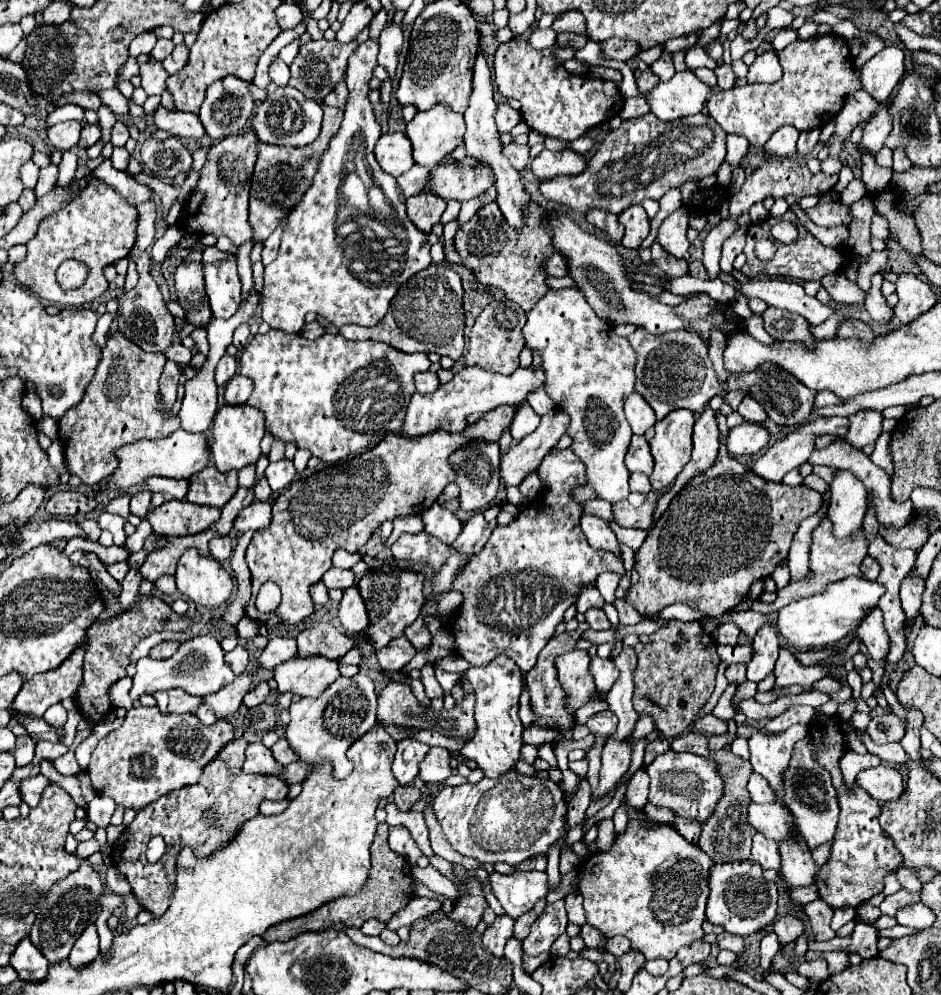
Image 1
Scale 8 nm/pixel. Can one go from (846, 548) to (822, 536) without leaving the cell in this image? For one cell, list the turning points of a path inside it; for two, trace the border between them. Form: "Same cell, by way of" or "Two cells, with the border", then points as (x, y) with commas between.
Same cell, by way of (834, 545)

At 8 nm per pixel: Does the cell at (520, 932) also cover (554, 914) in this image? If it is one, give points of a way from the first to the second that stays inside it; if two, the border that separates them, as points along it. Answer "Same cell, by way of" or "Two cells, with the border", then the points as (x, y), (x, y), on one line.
Two cells, with the border (521, 941), (524, 941), (528, 937), (532, 924), (540, 917), (540, 914), (544, 912), (547, 905)

